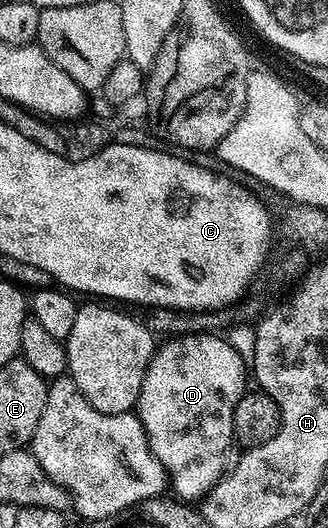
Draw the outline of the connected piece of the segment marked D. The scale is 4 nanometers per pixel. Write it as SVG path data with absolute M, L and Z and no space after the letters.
M184 334L181 338L172 338L155 347L134 410L148 437L152 454L163 466L167 481L181 494L177 494L181 499L203 500L229 469L232 450L234 451L234 408L246 393L244 381L247 378L249 381L246 363L227 337L219 338L216 334Z

